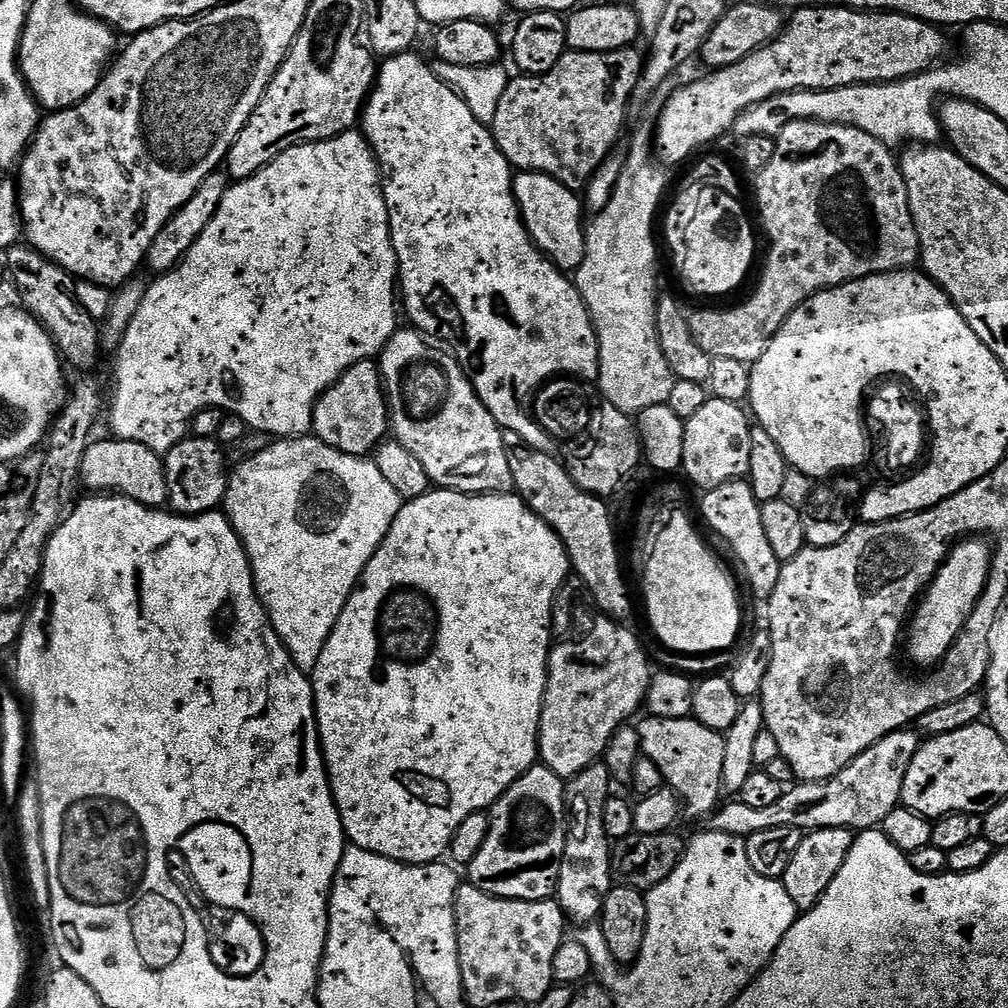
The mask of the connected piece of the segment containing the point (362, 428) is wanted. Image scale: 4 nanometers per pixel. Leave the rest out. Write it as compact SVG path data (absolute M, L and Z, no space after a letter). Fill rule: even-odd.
M375 359L350 366L350 370L346 370L338 382L323 392L312 411L312 432L326 446L351 456L367 457L384 443L390 432L390 413L388 397Z

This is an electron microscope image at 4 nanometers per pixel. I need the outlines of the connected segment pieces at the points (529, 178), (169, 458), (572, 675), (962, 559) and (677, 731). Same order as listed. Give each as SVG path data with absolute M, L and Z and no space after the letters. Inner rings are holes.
M517 171L512 178L512 189L520 207L520 217L524 219L524 225L528 227L528 232L532 235L532 241L536 243L537 248L557 268L568 274L575 273L586 254L586 216L582 211L581 197L573 189L562 186L562 182L558 182L553 176L548 176L545 172Z
M185 438L164 456L164 469L168 483L167 507L177 516L201 516L204 512L219 509L224 502L224 495L228 489L230 463L224 457L225 449L212 438Z
M600 618L577 644L557 643L548 654L548 681L540 715L538 756L547 768L554 770L554 774L561 778L576 776L586 770L586 766L597 763L608 749L613 734L625 727L636 711L641 711L653 669L648 668L648 656L639 638L624 627L628 626L611 618Z
M980 538L965 539L948 553L944 564L915 605L906 628L906 648L908 644L908 656L914 663L936 666L944 659L984 592L991 553L989 543Z
M648 716L638 724L640 751L658 766L664 784L680 797L682 812L687 816L707 818L720 807L724 783L722 757L724 738L695 718L658 718Z

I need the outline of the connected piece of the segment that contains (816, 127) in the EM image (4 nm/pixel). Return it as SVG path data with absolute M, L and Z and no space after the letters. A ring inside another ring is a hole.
M791 120L788 125L780 129L780 135L775 137L775 141L774 158L754 176L756 204L760 207L760 220L764 223L769 238L772 239L772 245L768 248L768 261L765 262L764 273L760 276L760 285L757 286L756 293L745 304L740 304L737 308L728 308L725 312L715 312L712 308L704 308L701 312L693 311L688 317L690 330L698 346L702 346L702 350L709 352L713 358L718 356L738 358L738 362L746 362L749 366L755 364L758 358L762 358L762 354L766 354L770 342L776 337L778 330L786 322L786 318L794 314L798 306L805 304L816 293L825 292L827 288L837 288L839 284L873 276L879 272L903 272L911 269L920 258L920 239L918 230L914 226L914 218L910 214L910 198L906 194L906 182L902 178L900 161L895 155L892 157L893 149L889 145L883 144L866 130L851 128L848 124L827 124L821 120Z

